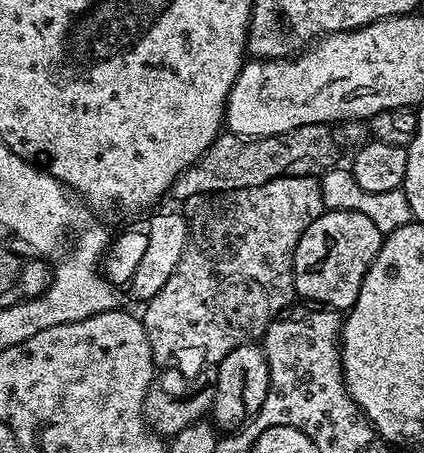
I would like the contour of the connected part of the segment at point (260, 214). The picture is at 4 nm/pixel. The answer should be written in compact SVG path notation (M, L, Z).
M309 176L277 178L258 187L223 191L205 203L189 222L189 239L175 272L171 272L171 280L163 284L154 298L148 299L146 306L149 307L143 313L154 367L178 370L189 378L210 364L221 362L227 352L256 343L265 329L290 309L289 301L295 298L295 248L303 232L326 211L321 183Z

